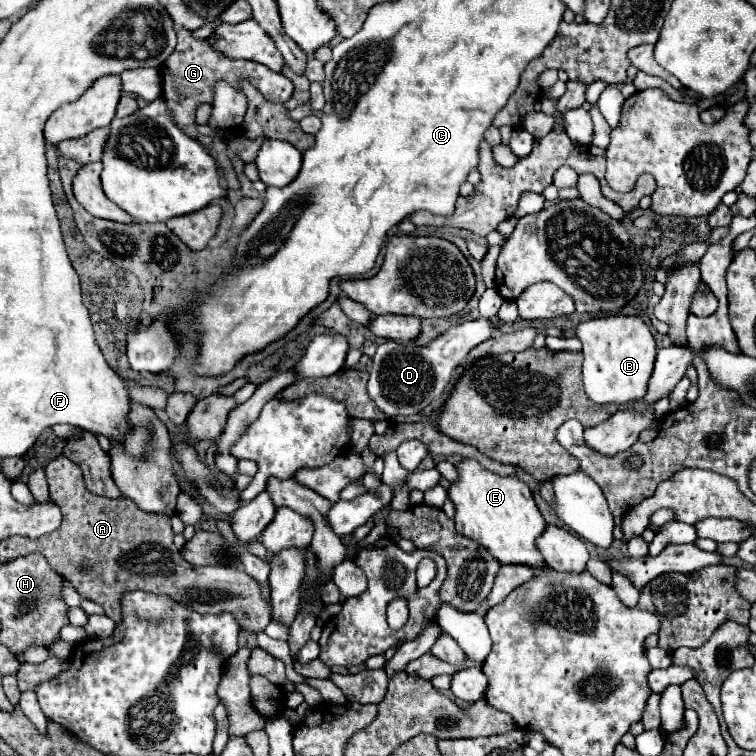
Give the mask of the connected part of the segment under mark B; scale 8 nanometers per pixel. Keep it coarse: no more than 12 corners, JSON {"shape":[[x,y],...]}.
{"shape":[[638,316],[578,324],[584,392],[600,406],[646,396],[656,342]]}

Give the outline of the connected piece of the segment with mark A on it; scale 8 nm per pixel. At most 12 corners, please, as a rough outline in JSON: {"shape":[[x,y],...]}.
{"shape":[[46,466],[62,526],[24,546],[114,622],[132,590],[258,634],[271,606],[238,566],[190,566],[168,516]]}

